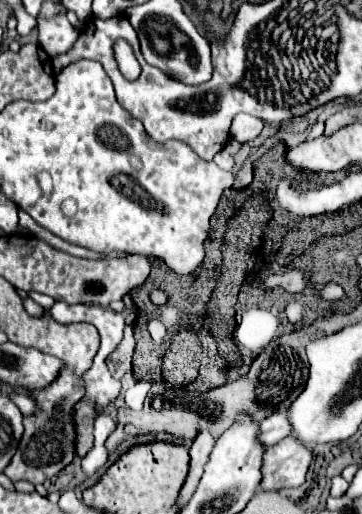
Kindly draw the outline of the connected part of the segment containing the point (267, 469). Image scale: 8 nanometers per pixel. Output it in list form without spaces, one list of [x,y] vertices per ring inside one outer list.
[[[284,438],[272,450],[268,448],[262,460],[260,490],[282,490],[304,484],[312,450],[298,444],[294,438]]]

